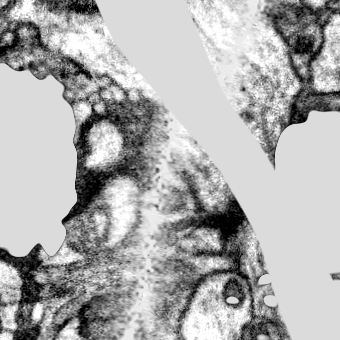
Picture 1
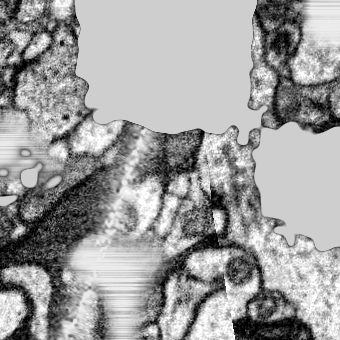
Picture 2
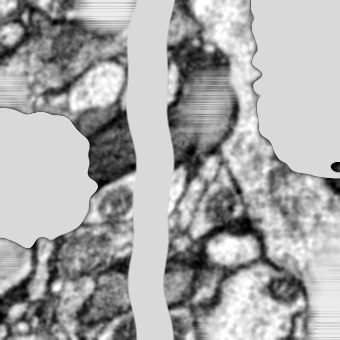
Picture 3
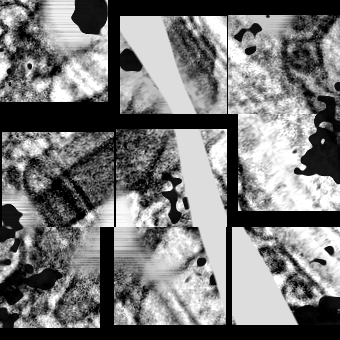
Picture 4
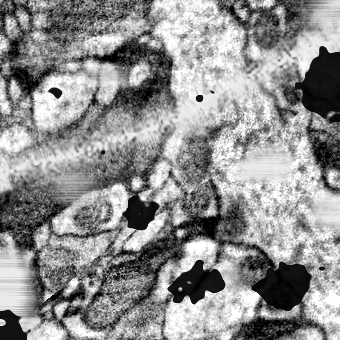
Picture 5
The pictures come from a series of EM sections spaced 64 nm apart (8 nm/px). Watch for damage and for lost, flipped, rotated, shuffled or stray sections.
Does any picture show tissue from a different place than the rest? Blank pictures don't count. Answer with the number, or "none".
none

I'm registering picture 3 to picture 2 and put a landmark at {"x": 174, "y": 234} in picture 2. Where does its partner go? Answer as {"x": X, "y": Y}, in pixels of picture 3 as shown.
{"x": 200, "y": 212}

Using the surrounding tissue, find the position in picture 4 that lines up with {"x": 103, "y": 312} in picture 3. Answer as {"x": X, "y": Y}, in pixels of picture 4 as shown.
{"x": 85, "y": 302}

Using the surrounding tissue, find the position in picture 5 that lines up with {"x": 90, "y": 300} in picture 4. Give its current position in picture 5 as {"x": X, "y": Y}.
{"x": 125, "y": 301}

